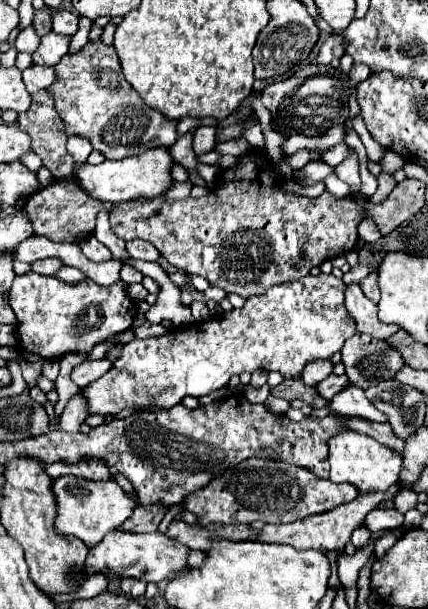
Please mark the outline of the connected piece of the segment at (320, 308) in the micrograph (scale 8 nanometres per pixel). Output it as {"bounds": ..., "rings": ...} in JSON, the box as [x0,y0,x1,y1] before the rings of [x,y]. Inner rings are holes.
{"bounds":[83,274,357,414],"rings":[[[309,274],[297,282],[283,282],[279,286],[273,286],[265,294],[251,296],[241,308],[223,312],[221,318],[191,322],[155,338],[137,338],[123,346],[123,354],[119,354],[119,360],[115,360],[113,368],[107,374],[103,374],[99,380],[91,382],[83,390],[89,404],[89,414],[117,414],[123,408],[167,410],[179,404],[185,396],[201,398],[227,386],[231,376],[239,376],[241,372],[265,370],[279,372],[287,380],[301,378],[305,364],[313,360],[331,358],[335,352],[341,350],[343,342],[357,332],[355,320],[345,308],[343,292],[345,284],[341,278],[335,278],[333,274]]]}

